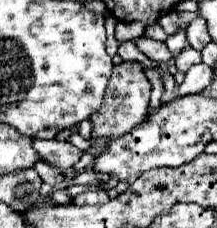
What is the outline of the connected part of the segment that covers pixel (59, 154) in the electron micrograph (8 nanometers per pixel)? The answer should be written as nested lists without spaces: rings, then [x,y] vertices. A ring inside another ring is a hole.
[[[34,138],[34,150],[40,154],[44,162],[52,164],[58,170],[72,168],[82,156],[82,150],[78,150],[70,142],[62,142],[56,138],[54,140],[36,140]]]

